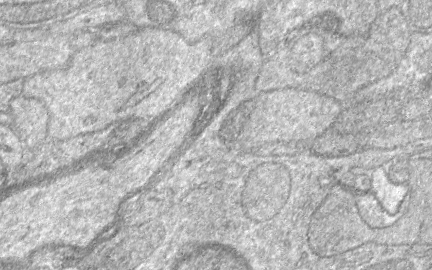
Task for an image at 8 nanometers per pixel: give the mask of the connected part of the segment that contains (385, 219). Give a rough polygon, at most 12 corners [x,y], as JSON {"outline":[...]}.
{"outline":[[410,188],[395,214],[369,191],[354,193],[361,218],[373,228],[394,224],[410,204]]}

